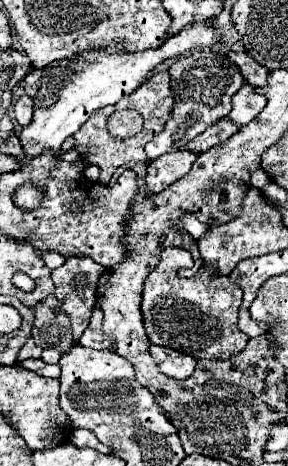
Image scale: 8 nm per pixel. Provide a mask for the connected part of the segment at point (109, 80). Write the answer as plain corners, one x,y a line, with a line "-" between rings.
197,23
191,27
185,27
179,35
169,37
163,47
141,51
135,55
107,55
105,51
87,51
79,59
65,59
63,63
53,63
47,67
47,71
31,71
21,81
21,87
25,95
29,95
35,101
35,115
27,129
21,131
21,147
27,155
27,159
33,159
41,155
43,151
53,151
59,159
61,143
71,137
79,127
89,119
89,115
107,105
115,105
125,95
131,95
145,79
147,75
163,61
171,57
179,57
185,51
197,47
197,45
215,45
219,41
219,31
213,29
207,23

